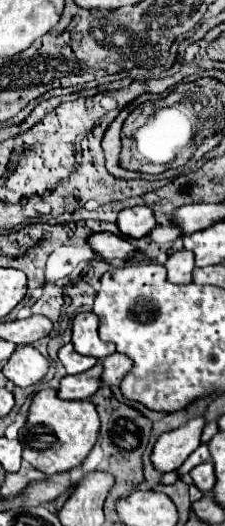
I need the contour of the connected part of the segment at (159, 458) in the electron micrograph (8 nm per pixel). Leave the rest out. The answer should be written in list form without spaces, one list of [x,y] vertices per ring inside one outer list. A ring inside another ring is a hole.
[[[199,416],[189,420],[177,430],[161,434],[151,452],[153,468],[163,474],[177,470],[187,460],[187,456],[199,446],[203,426],[205,426],[205,420]]]

